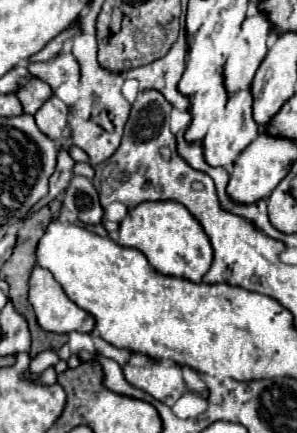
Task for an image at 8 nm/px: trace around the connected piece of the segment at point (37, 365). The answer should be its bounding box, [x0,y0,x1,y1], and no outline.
[30,352,58,380]

